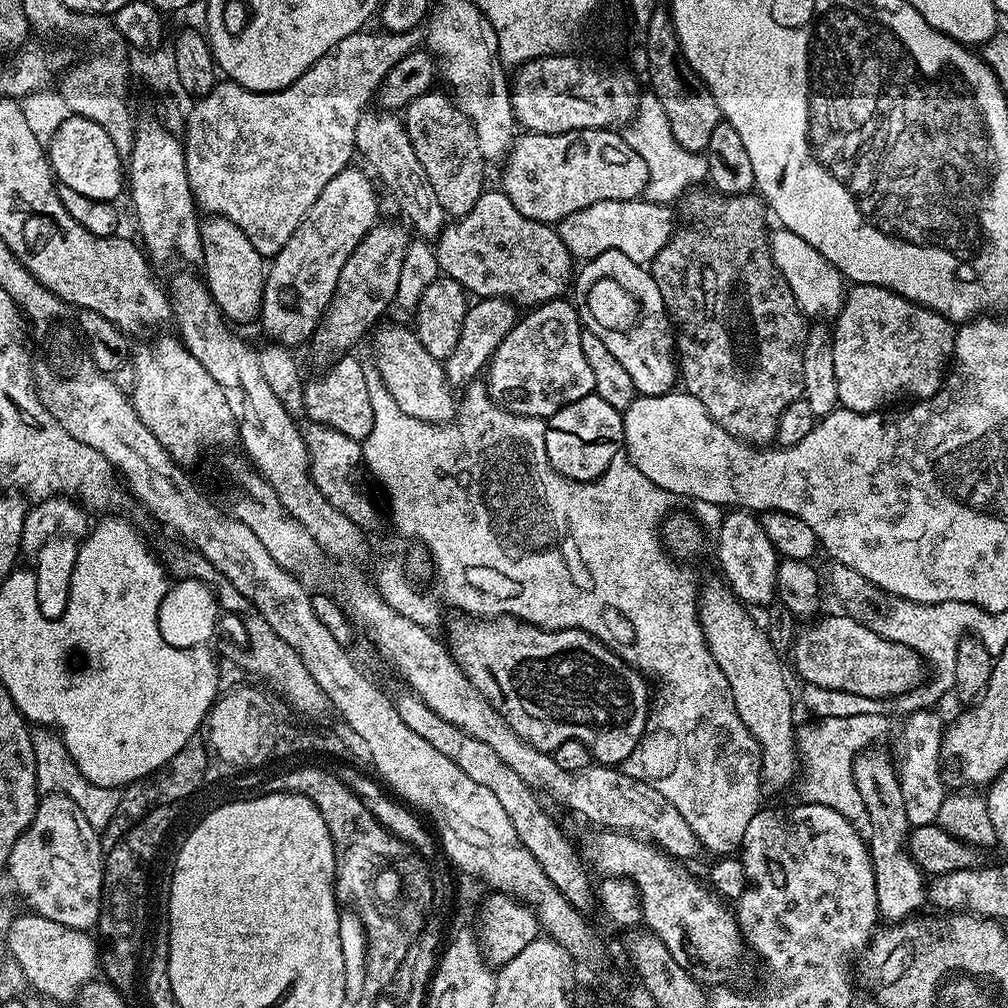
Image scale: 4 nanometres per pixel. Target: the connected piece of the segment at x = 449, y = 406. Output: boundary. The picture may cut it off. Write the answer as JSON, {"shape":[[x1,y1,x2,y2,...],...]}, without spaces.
{"shape":[[388,324,377,327,376,368,386,390,398,402,398,410,410,414,410,418,424,420,427,424,447,424,458,416,458,396,455,396,453,385,448,383,444,365,435,360,422,346,411,327,403,328,400,324]]}

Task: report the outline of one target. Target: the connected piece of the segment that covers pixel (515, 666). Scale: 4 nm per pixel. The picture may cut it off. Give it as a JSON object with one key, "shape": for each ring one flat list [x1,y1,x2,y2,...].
{"shape":[[515,616,491,618,460,618,448,628,446,643,458,666,470,682,506,718,506,722,530,746,543,752,555,752,562,742,577,740,592,752,592,759,605,766,623,765,644,737,650,719,648,684,644,673,631,668,601,640,579,628,549,630,537,628]]}

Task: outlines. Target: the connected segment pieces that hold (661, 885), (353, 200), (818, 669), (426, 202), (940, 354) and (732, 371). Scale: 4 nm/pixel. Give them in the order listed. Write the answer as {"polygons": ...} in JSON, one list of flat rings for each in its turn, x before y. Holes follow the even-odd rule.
{"polygons":[[[615,830,597,831,597,836,592,840,592,849,586,852,587,859,592,859,591,867,601,873,601,877,623,878,632,880,634,886,640,892,640,911,642,920,647,931,654,933,662,942,666,942,666,950,674,954,678,966,682,966,693,978,705,986,720,986,736,972,740,964,740,955,746,952,744,936,740,933,740,926,736,923,736,917,731,911,728,912,723,903,703,883,699,884,685,865,675,856,668,855,663,849,641,838,636,834,617,832]],[[356,167,343,168,341,172,334,174,334,178,330,178,330,182,326,182,326,190,318,194,318,202,310,206,306,218,300,223,298,230,294,230,290,242,286,242,286,246,282,246,282,250,278,250,278,254,271,257,267,265,264,301,260,307,259,319,264,320,265,334,277,344,297,346,296,344,302,343,303,340,305,343,316,331,338,286,338,276,342,266,346,266,346,258,350,258,358,242,362,242,364,235,381,219,380,200,376,197,377,185,363,167,362,169]],[[847,614,826,616,808,626,813,628,805,632,803,629,790,651,790,659,796,663,796,672,804,684,848,691,867,700,883,702,925,683,926,661,914,650,880,637]],[[392,110,372,111,365,111,358,122,356,151,361,157,364,155,368,159,367,167,374,173,375,179,382,188,384,183,385,190,396,199,401,214,405,216,403,219,410,225,411,231,417,237,421,237,423,232,428,232,424,240,435,241,432,232,436,232,436,228,444,231,446,215,437,195,434,194,433,183,430,182,425,167,419,162,414,146,411,145,405,121],[428,224,436,224,436,228,428,228]],[[852,284,831,329,834,350,834,378,838,378,839,407,855,412,878,412,905,402,929,400,944,385,946,369,956,351,953,321,889,288,875,284]],[[696,186,684,193,678,206,693,224,673,231,666,246,652,259,650,271,674,325,683,391,698,398,710,418,731,436,753,446,768,446,775,441,782,410,803,397,802,354,810,328,772,257,763,199,756,194,725,196,704,188,707,187]]]}

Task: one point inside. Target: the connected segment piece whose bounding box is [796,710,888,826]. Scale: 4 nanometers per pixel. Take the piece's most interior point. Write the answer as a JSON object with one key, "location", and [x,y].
{"location":[828,747]}

